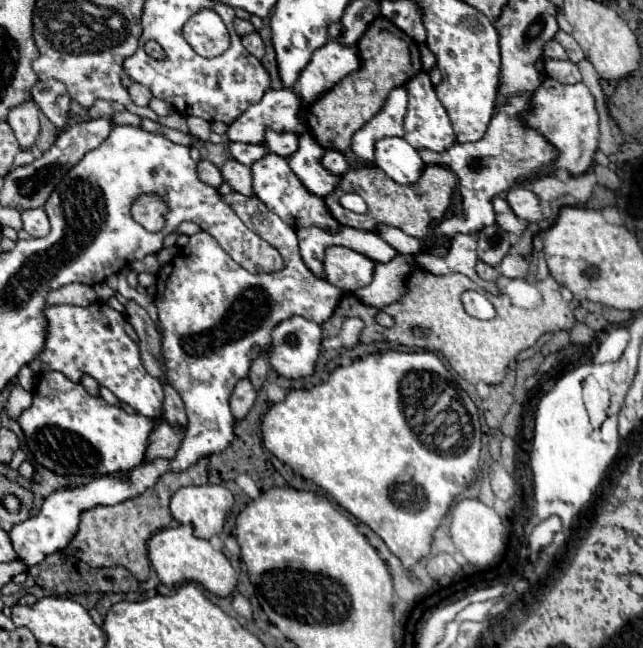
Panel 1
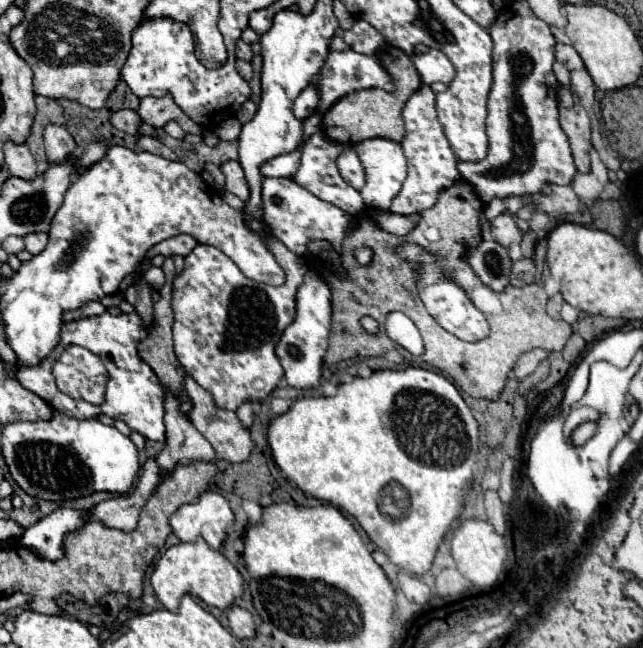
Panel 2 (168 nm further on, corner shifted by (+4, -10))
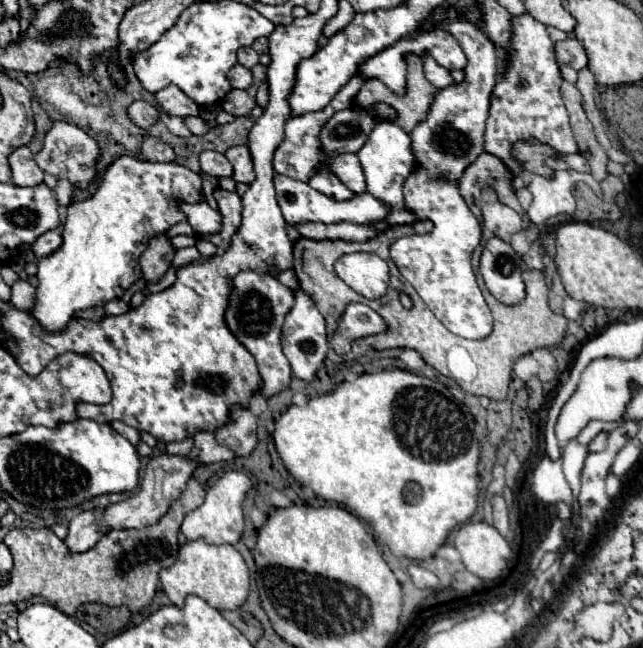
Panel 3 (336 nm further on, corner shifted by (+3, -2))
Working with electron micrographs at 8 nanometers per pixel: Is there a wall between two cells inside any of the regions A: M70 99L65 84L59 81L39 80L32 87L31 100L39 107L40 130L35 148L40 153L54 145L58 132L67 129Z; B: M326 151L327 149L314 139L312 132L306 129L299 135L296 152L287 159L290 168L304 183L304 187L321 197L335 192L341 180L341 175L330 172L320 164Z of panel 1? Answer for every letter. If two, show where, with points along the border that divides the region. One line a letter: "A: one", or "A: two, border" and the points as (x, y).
A: two, border (39, 111), (45, 115), (58, 131)
B: one

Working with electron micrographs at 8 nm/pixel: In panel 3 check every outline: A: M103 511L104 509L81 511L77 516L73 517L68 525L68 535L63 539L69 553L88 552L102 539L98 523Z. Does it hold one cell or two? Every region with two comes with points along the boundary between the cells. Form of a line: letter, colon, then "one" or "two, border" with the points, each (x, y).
A: one

